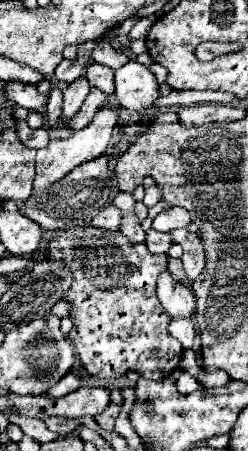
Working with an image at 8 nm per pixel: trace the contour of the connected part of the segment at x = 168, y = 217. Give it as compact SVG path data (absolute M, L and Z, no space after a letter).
M172 206L170 210L160 212L160 214L152 220L152 228L154 228L154 230L160 230L160 232L170 232L170 230L188 226L188 222L190 222L188 210L186 210L186 208Z

